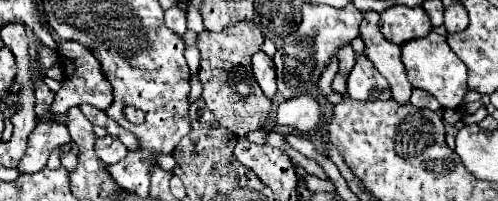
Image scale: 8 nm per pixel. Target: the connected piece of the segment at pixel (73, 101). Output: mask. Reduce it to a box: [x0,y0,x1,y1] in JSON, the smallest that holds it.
[50,42,114,114]

